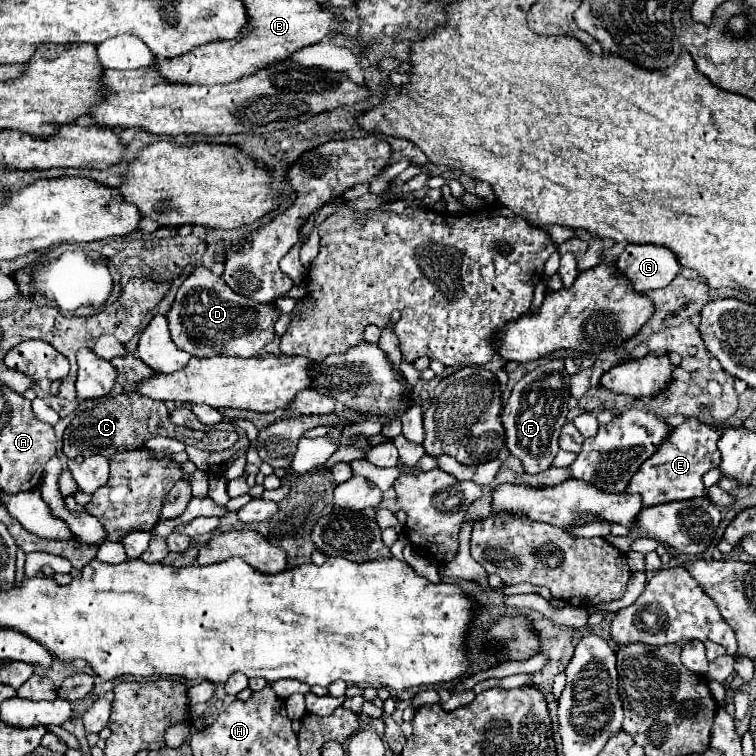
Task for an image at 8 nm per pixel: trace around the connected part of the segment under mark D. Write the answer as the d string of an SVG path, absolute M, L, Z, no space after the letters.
M195 266L179 286L173 306L167 312L171 338L177 348L191 356L255 356L275 338L275 322L281 310L275 302L261 304L233 292L225 280L205 266Z

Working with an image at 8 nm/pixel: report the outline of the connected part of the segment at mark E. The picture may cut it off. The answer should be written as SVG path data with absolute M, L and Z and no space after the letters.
M685 418L683 424L673 426L671 434L657 446L655 454L641 464L641 470L631 478L627 492L641 494L643 506L655 506L673 500L691 500L703 496L703 474L721 464L717 448L719 432L699 422L697 418Z

